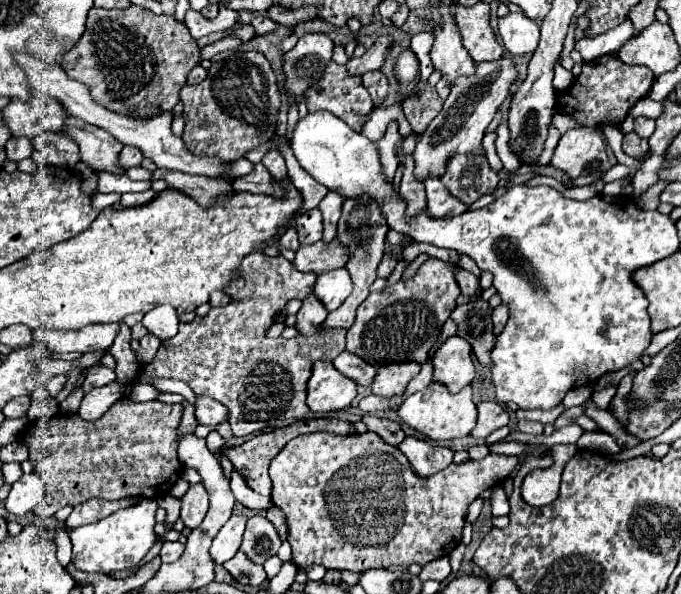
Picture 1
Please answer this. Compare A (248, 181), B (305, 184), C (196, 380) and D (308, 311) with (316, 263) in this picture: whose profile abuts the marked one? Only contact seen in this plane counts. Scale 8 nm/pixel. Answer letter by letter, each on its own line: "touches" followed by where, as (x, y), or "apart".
A: apart
B: apart
C: touches (301, 271)
D: apart

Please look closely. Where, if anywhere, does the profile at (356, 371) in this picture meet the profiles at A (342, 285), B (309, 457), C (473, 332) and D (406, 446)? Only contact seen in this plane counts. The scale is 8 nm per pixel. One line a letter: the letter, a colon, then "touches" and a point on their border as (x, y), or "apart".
A: apart
B: apart
C: apart
D: apart

